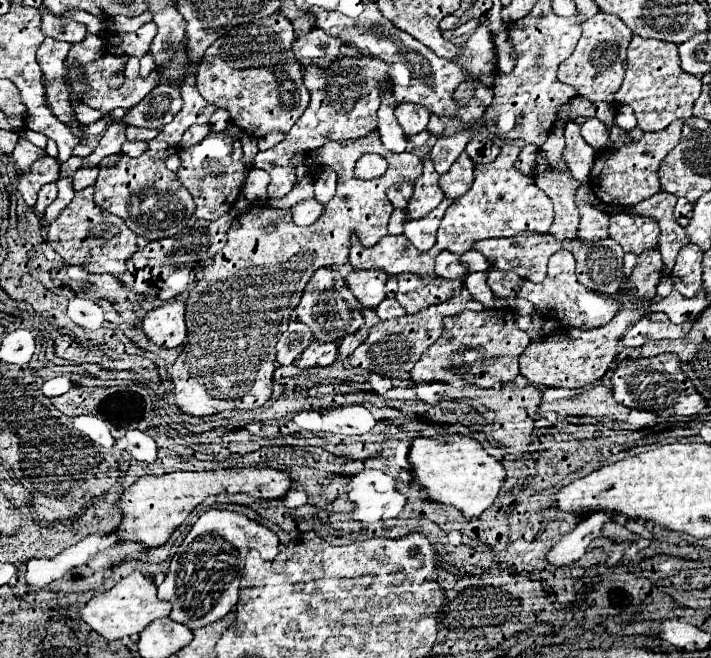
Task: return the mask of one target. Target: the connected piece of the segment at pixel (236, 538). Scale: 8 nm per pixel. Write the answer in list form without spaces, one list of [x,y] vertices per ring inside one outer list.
[[[207,509],[177,547],[167,577],[159,585],[159,599],[171,601],[173,609],[169,617],[173,621],[185,623],[191,629],[205,627],[217,619],[223,619],[235,607],[247,553],[255,549],[261,557],[271,561],[279,553],[277,547],[277,535],[247,515],[229,509]]]

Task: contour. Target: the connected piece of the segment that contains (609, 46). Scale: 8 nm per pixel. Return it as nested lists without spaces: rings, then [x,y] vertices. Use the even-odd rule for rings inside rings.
[[[597,13],[595,17],[591,17],[591,23],[585,23],[583,35],[573,55],[559,65],[557,79],[575,87],[577,93],[587,97],[589,101],[613,101],[613,95],[623,83],[627,45],[631,41],[631,35],[633,31],[617,15]]]

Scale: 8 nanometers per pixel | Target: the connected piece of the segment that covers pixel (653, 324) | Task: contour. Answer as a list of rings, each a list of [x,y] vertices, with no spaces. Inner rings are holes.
[[[649,313],[623,335],[621,343],[623,347],[641,347],[651,339],[679,339],[685,337],[691,327],[693,321],[675,325],[669,321],[669,317],[663,317],[663,313]]]

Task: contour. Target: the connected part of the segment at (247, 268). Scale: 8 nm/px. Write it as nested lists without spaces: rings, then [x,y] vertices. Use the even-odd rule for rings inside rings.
[[[371,131],[367,137],[361,137],[359,141],[327,141],[327,145],[321,145],[315,149],[315,153],[309,153],[309,160],[314,165],[329,166],[337,173],[337,195],[325,205],[325,215],[309,227],[297,227],[291,219],[291,209],[273,209],[265,207],[261,203],[251,203],[249,209],[245,209],[241,215],[237,215],[231,223],[231,229],[227,231],[227,245],[213,257],[213,265],[203,269],[203,277],[199,277],[197,285],[189,293],[185,305],[185,321],[187,321],[187,339],[183,345],[183,353],[179,355],[179,361],[183,361],[179,367],[181,377],[175,383],[175,403],[183,413],[189,415],[211,415],[221,409],[223,395],[221,395],[221,381],[219,381],[219,397],[215,397],[215,381],[199,381],[199,379],[225,379],[225,391],[223,393],[237,393],[237,409],[253,409],[263,405],[271,397],[271,381],[275,367],[275,343],[283,331],[287,331],[289,317],[299,303],[299,297],[311,279],[313,271],[319,267],[331,267],[339,263],[347,263],[349,255],[349,237],[355,233],[363,245],[375,245],[381,237],[387,235],[387,223],[393,213],[393,205],[387,201],[387,187],[401,183],[401,181],[415,181],[423,173],[423,165],[417,155],[413,153],[391,153],[383,147],[379,141],[379,133]],[[363,153],[379,153],[387,159],[389,169],[385,175],[361,181],[353,175],[353,165]]]

